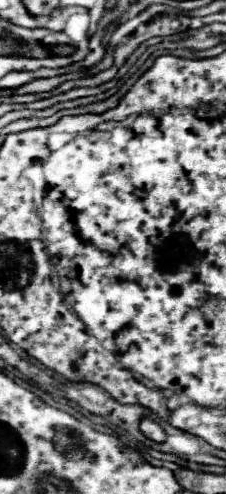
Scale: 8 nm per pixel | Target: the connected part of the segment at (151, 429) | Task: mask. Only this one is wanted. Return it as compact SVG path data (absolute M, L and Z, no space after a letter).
M142 419L140 421L140 431L148 437L148 439L152 439L152 441L156 441L156 443L162 443L162 441L166 441L166 433L164 433L164 429L156 423L156 421L152 421L152 419Z

